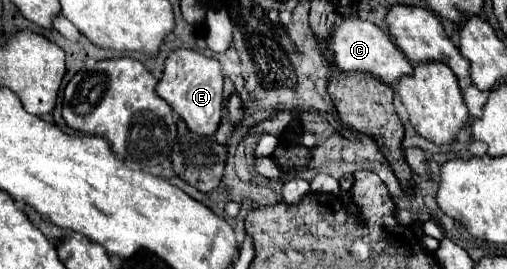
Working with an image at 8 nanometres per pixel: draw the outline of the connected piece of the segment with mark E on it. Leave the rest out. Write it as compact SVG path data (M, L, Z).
M176 48L168 54L162 70L162 78L156 86L158 96L162 96L172 110L188 124L188 128L196 134L212 136L220 124L222 116L222 72L220 64L214 58L208 58L196 50L188 48Z

